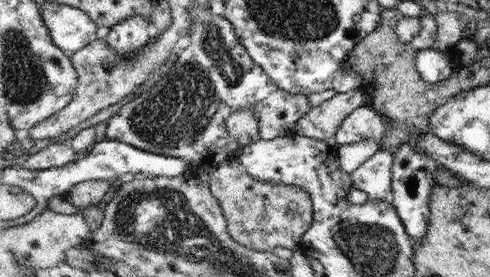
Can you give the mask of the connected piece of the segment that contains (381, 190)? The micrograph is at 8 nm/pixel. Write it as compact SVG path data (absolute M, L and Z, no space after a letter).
M381 148L372 158L368 158L363 165L352 172L355 188L365 192L370 199L390 200L393 165L393 150Z

